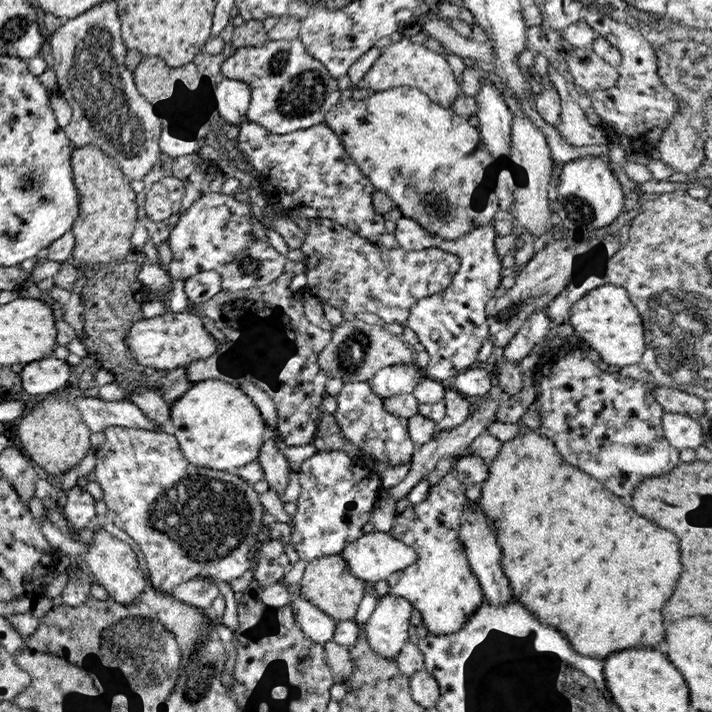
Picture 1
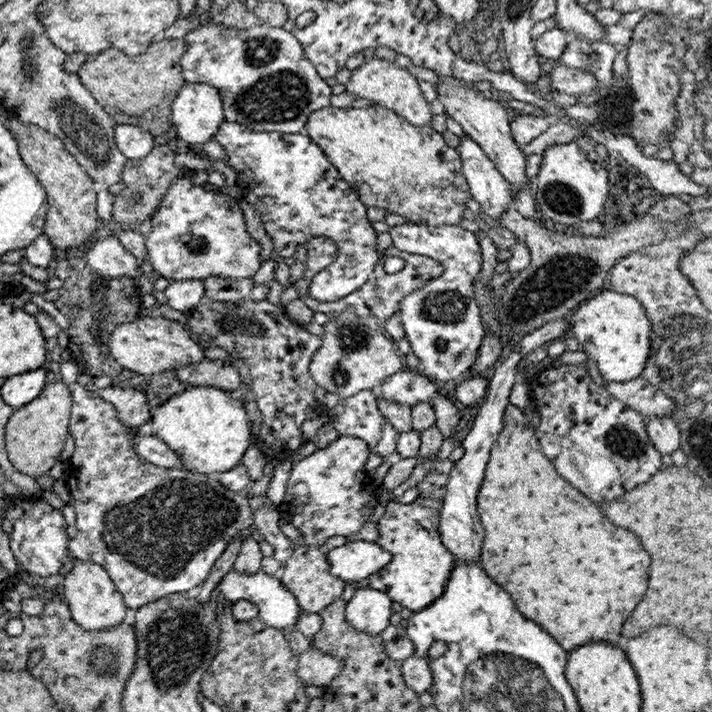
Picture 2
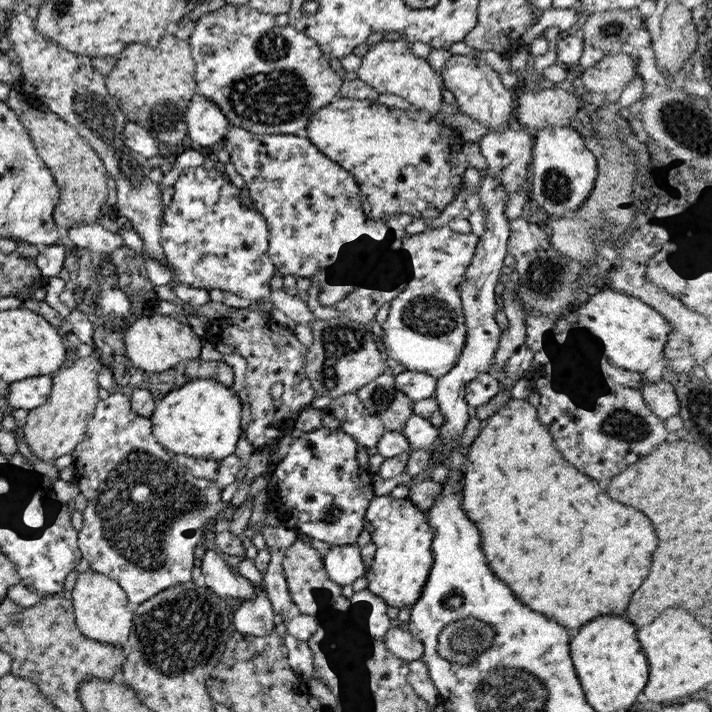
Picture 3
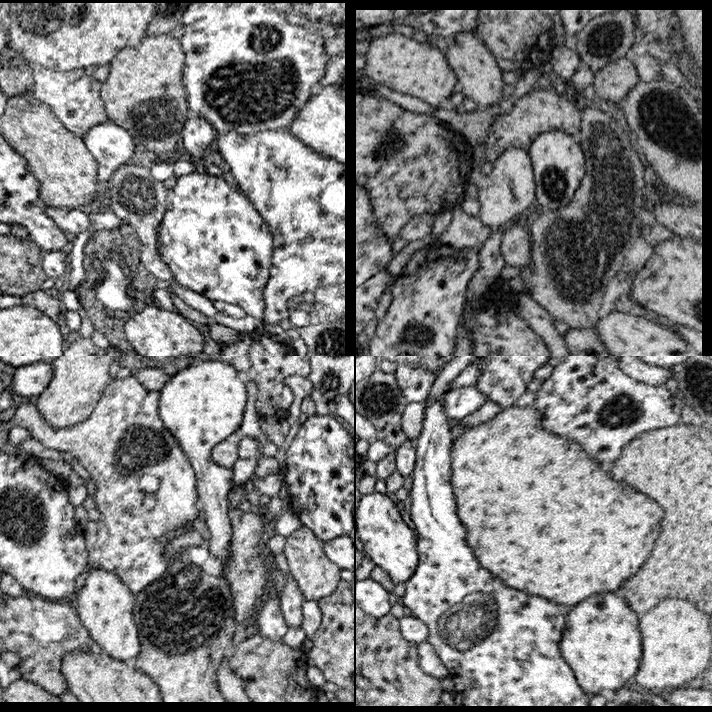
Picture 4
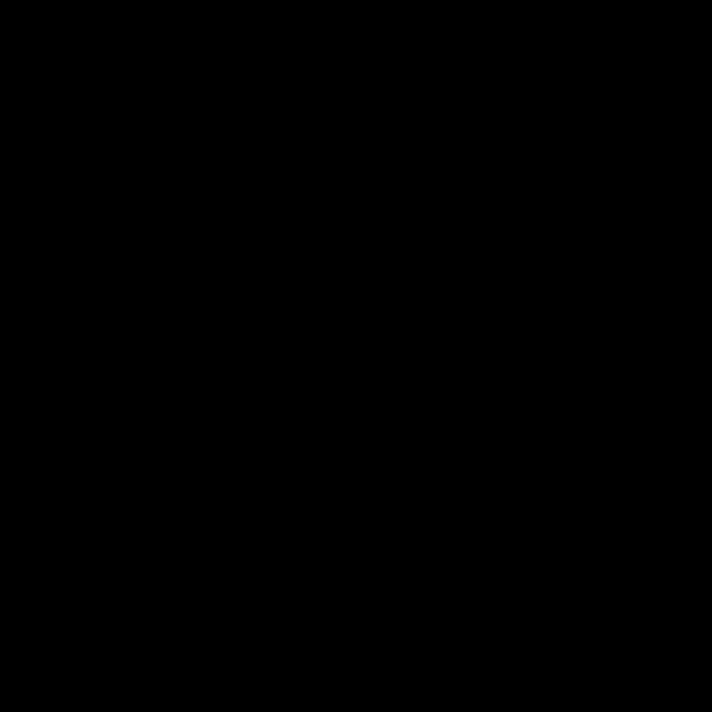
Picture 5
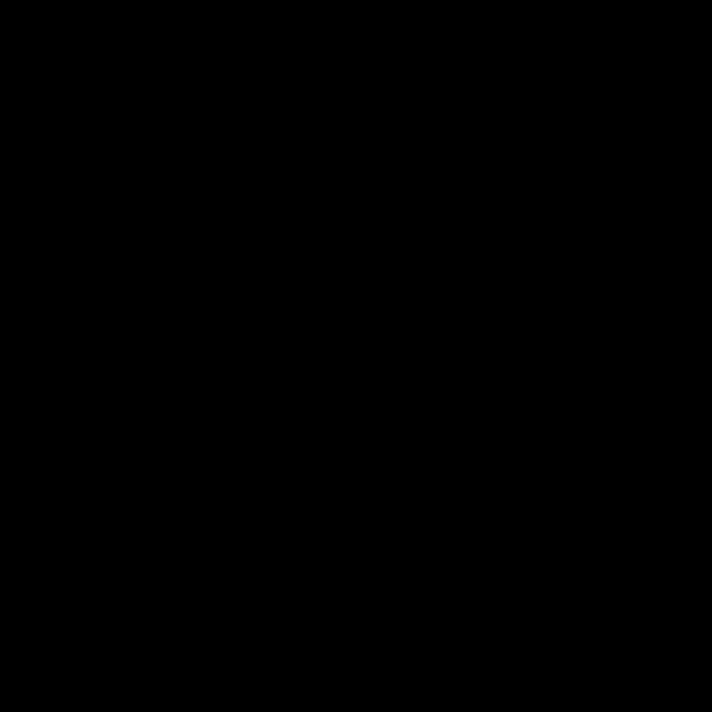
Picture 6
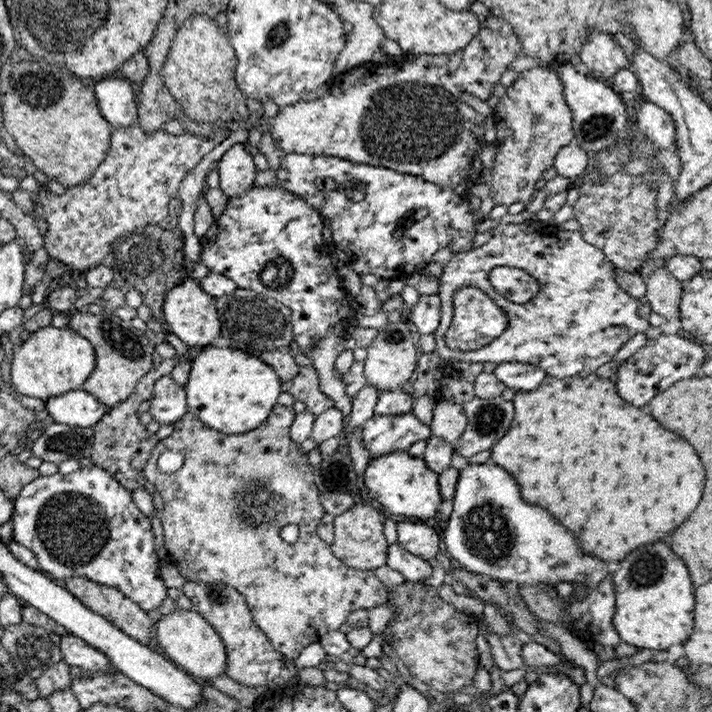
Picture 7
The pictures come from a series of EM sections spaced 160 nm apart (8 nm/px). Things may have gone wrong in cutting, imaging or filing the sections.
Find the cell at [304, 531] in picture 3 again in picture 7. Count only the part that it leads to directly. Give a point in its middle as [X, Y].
[383, 434]

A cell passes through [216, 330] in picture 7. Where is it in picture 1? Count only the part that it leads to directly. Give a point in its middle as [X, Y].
[169, 341]

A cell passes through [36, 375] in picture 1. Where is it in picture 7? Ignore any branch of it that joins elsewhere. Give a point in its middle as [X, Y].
[78, 409]

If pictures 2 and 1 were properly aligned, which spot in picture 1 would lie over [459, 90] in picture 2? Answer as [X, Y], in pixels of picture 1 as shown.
[490, 66]

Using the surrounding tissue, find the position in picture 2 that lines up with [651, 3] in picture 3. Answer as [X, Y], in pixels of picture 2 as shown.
[640, 6]

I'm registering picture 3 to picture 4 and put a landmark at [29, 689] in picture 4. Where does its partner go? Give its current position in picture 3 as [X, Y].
[31, 691]

